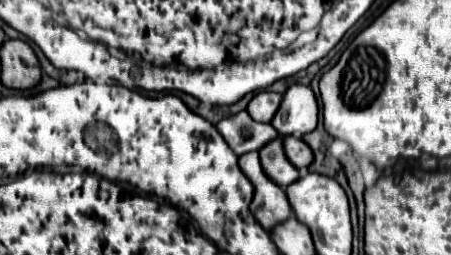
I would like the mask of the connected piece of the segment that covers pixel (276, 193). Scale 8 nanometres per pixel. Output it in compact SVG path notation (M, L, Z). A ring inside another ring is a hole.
M258 151L246 153L238 159L240 169L248 175L248 179L254 185L254 199L250 203L252 215L258 219L258 223L270 231L276 223L284 221L290 213L290 203L284 193L274 181L266 177L262 171L262 165L258 163Z

